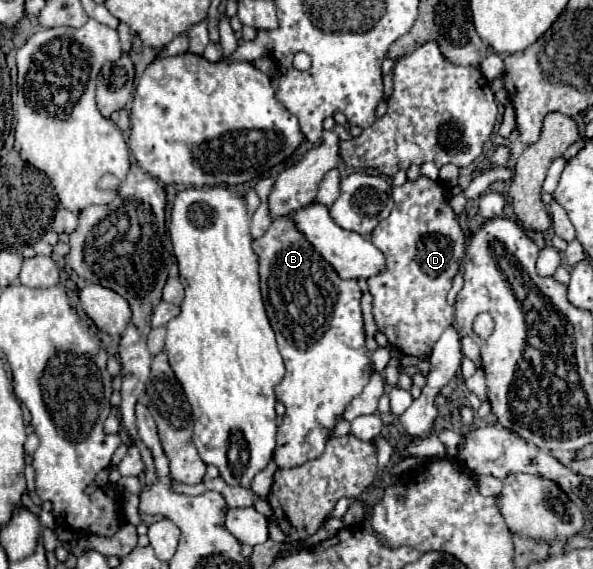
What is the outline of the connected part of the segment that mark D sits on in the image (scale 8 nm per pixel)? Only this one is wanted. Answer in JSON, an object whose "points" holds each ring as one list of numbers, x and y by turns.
{"points":[[420,176,416,182,406,182,400,188,392,190,394,210,382,220,374,232,370,234,370,242,384,254,386,270,368,278,370,294,374,296,374,320,378,330,386,334,388,342,400,352,416,358,428,358,432,346,440,338,440,334,454,322,454,306,446,302,446,294,452,288,452,278,456,276,462,256,464,256,464,232,450,208,450,188,434,182,426,176]]}

